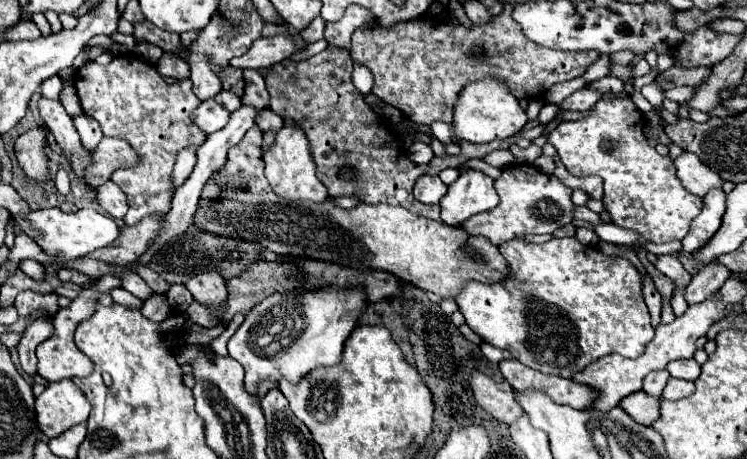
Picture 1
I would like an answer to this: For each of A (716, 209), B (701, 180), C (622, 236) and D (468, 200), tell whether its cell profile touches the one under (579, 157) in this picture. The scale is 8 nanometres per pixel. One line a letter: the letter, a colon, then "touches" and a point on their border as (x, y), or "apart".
A: touches (694, 219)
B: touches (683, 184)
C: touches (629, 230)
D: apart

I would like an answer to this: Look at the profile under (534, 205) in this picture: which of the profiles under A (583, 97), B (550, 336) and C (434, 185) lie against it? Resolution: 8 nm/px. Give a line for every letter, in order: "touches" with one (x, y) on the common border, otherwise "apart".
A: apart
B: touches (506, 241)
C: apart

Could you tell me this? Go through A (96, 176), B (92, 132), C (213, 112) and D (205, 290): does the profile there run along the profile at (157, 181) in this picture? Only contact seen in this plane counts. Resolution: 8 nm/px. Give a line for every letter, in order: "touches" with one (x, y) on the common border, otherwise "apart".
A: touches (131, 147)
B: touches (96, 120)
C: touches (195, 124)
D: apart

